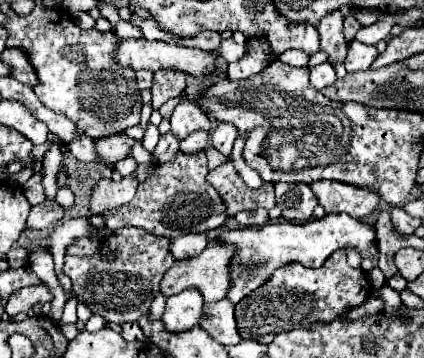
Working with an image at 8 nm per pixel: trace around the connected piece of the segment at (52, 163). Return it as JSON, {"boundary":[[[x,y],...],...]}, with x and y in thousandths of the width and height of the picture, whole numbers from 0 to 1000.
{"boundary":[[[118,374],[113,391],[127,391],[127,408],[108,425],[108,436],[99,447],[99,458],[104,458],[99,514],[104,514],[104,531],[108,531],[108,553],[127,559],[132,531],[137,531],[137,480],[146,469],[146,408],[142,408],[146,397],[127,374]]]}

